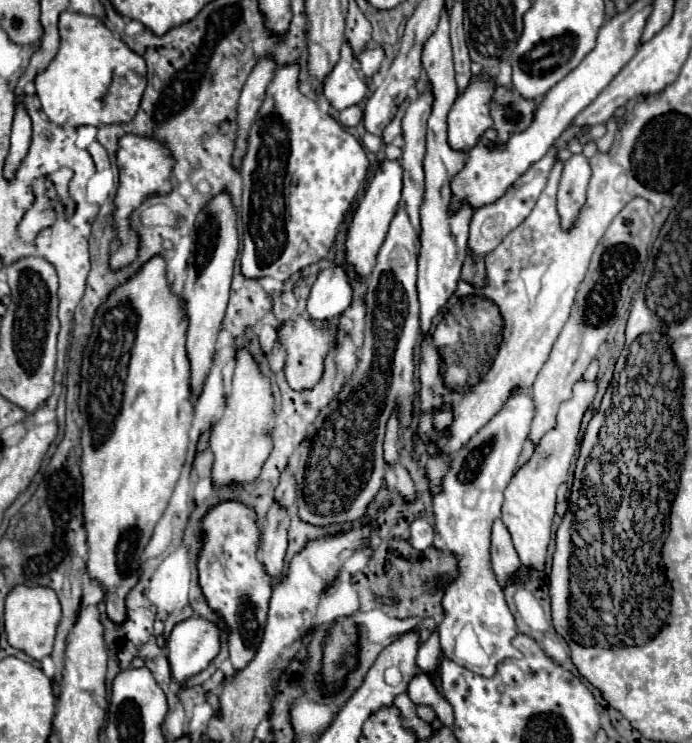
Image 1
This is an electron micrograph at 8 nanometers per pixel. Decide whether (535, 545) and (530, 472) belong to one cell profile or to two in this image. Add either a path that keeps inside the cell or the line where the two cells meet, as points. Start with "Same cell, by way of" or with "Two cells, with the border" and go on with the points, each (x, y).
Same cell, by way of (521, 509)

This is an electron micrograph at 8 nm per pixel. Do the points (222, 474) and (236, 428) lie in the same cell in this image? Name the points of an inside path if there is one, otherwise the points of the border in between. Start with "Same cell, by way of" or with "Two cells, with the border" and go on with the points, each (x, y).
Same cell, by way of (220, 467), (233, 453)

